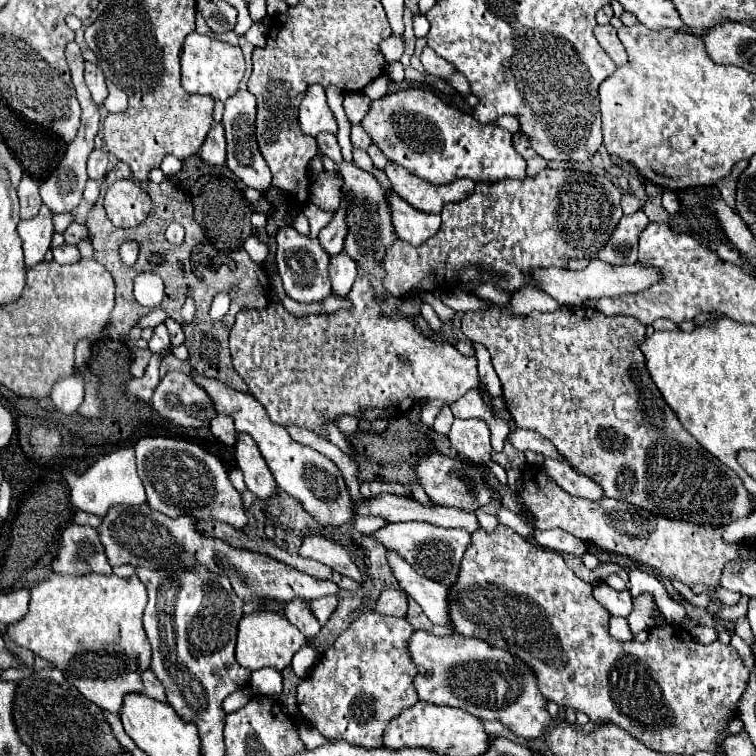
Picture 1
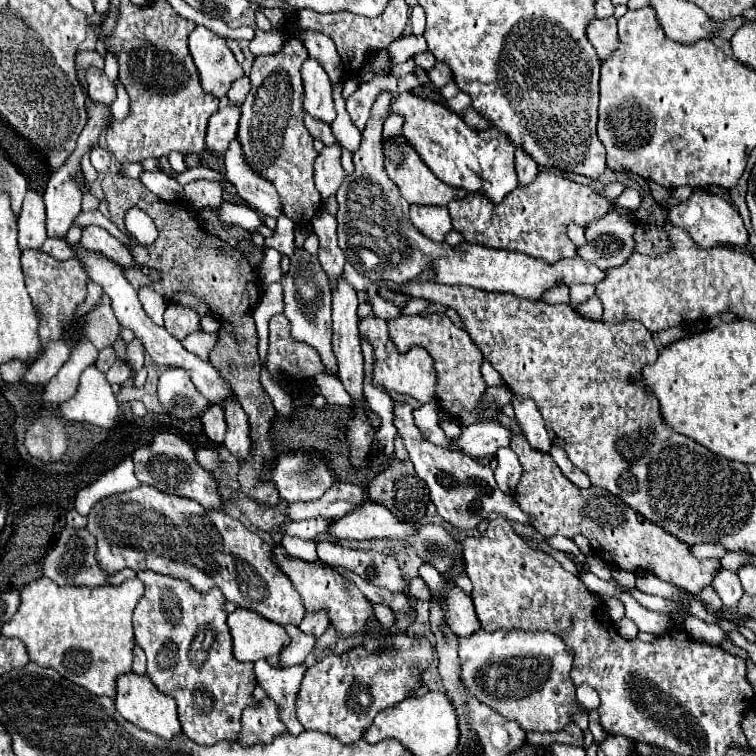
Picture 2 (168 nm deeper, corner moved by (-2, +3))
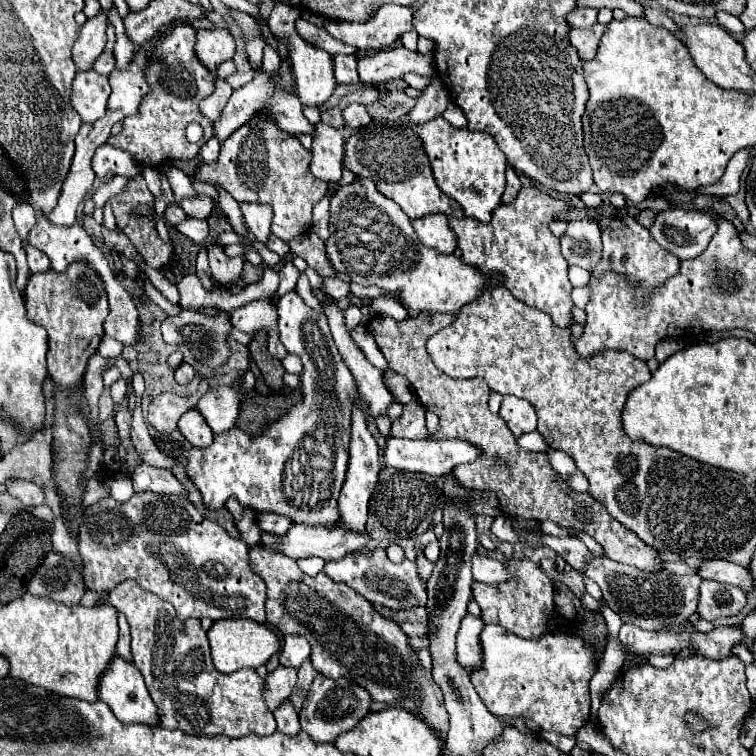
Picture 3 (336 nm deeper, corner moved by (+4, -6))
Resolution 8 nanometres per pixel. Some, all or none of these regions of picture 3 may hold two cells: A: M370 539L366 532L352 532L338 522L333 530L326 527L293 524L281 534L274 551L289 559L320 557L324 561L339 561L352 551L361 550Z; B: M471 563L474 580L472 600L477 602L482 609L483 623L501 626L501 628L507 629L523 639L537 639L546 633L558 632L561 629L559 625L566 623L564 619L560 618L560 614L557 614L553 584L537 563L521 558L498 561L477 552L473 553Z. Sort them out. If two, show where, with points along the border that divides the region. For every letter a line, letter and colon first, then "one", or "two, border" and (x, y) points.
A: one
B: two, border (506, 560), (505, 565), (513, 576), (511, 578), (495, 584), (474, 582)

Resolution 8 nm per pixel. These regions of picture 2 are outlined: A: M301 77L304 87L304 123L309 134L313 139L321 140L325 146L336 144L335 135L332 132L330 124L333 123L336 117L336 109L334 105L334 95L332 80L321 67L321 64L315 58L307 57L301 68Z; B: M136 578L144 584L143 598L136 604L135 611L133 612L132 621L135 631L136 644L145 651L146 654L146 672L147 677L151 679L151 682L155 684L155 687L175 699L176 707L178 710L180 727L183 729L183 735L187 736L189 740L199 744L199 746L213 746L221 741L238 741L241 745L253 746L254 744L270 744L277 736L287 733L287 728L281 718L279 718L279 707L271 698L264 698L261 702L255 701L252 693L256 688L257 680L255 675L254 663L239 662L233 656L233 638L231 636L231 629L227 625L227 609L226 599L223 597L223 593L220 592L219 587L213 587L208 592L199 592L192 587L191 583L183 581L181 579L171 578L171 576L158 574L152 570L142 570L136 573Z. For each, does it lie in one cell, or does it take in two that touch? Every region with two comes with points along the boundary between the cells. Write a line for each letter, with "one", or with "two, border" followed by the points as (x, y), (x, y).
A: two, border (304, 113), (321, 119), (329, 125)
B: two, border (258, 703), (247, 706), (242, 710), (239, 718), (240, 729), (235, 738), (236, 740)

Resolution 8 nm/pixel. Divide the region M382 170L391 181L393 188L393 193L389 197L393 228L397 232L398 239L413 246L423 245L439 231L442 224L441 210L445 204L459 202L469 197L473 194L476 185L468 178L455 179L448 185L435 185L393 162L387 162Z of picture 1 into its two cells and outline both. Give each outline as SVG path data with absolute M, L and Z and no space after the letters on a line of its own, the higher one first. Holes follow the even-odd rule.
M387 162L382 170L391 181L392 191L425 213L441 214L445 204L469 197L476 185L468 178L455 179L448 185L435 185L393 162Z
M394 192L390 194L389 203L393 228L398 239L419 246L439 231L442 224L441 214L419 211Z

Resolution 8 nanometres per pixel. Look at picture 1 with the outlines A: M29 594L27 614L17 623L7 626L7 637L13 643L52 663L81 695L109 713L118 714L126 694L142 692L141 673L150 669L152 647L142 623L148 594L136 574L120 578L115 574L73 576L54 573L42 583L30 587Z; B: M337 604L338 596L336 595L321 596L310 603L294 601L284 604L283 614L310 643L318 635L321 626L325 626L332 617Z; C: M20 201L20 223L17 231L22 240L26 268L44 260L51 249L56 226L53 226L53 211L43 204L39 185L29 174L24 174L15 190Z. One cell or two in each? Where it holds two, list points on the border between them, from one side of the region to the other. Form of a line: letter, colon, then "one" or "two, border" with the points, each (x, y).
A: one
B: two, border (310, 603), (310, 613), (322, 625)
C: two, border (42, 203), (36, 214), (30, 218), (20, 220)

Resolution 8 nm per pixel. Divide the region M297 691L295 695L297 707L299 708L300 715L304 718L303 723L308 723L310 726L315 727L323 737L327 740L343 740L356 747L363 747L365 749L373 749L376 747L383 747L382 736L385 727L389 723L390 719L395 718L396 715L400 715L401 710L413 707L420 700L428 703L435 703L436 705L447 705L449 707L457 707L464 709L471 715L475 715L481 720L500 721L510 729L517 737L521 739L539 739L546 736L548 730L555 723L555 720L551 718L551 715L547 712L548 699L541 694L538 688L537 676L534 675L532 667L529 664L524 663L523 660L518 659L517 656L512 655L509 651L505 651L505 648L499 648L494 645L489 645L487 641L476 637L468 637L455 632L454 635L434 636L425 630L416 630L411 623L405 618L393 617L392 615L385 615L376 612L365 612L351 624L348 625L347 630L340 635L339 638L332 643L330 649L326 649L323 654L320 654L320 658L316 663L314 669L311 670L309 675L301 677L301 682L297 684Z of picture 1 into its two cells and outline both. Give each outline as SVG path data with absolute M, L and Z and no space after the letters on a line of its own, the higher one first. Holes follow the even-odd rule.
M365 612L357 619L355 619L351 624L348 625L347 630L340 635L339 638L332 643L330 649L326 649L323 654L320 654L320 658L316 663L314 669L311 670L309 675L301 677L301 682L297 684L297 691L295 695L297 707L299 708L300 715L304 718L303 723L308 723L310 726L315 727L323 737L326 737L327 740L343 740L346 743L349 743L356 747L363 747L365 749L373 749L376 747L383 747L382 745L382 736L385 727L389 723L390 719L395 718L396 715L400 715L401 710L413 707L416 705L419 700L419 694L414 687L414 681L416 675L418 675L417 665L413 662L413 659L410 656L408 651L408 644L413 632L416 629L411 623L405 618L393 617L392 615L385 615L376 612Z
M416 630L409 640L408 651L417 665L414 687L421 701L464 709L481 720L500 721L525 740L546 736L555 723L545 709L548 699L541 694L532 667L505 648L457 632L437 637Z

